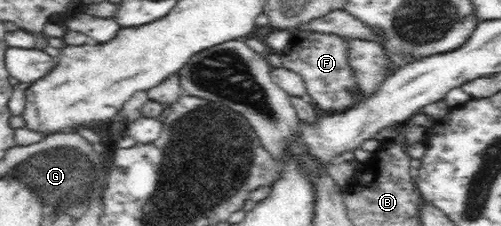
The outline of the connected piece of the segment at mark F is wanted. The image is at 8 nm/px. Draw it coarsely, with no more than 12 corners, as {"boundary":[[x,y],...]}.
{"boundary":[[300,30],[280,51],[319,112],[365,97],[337,34]]}

